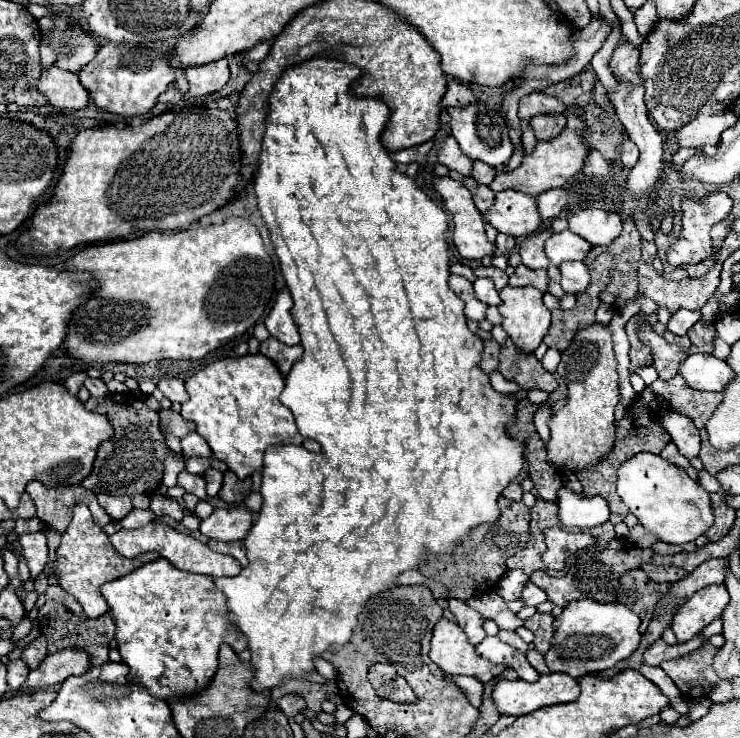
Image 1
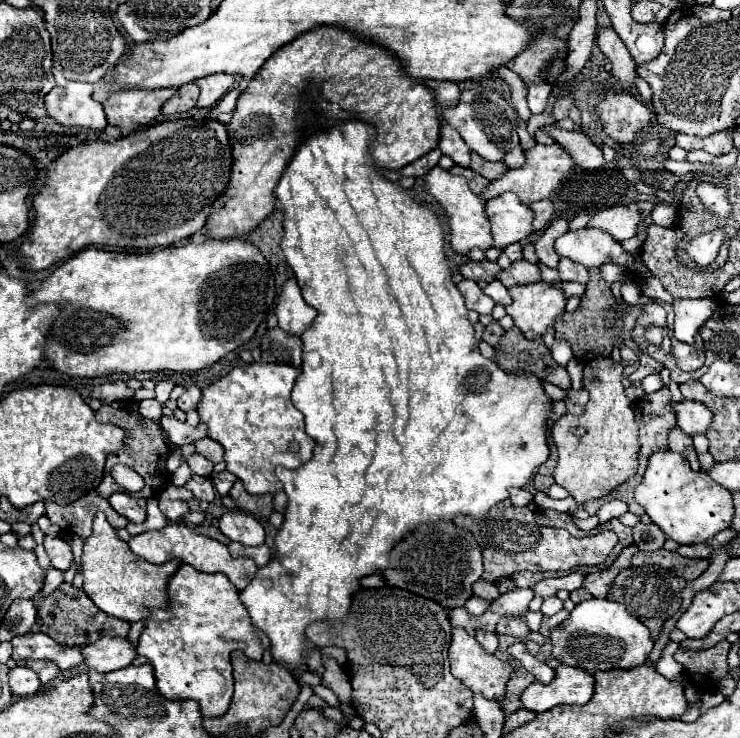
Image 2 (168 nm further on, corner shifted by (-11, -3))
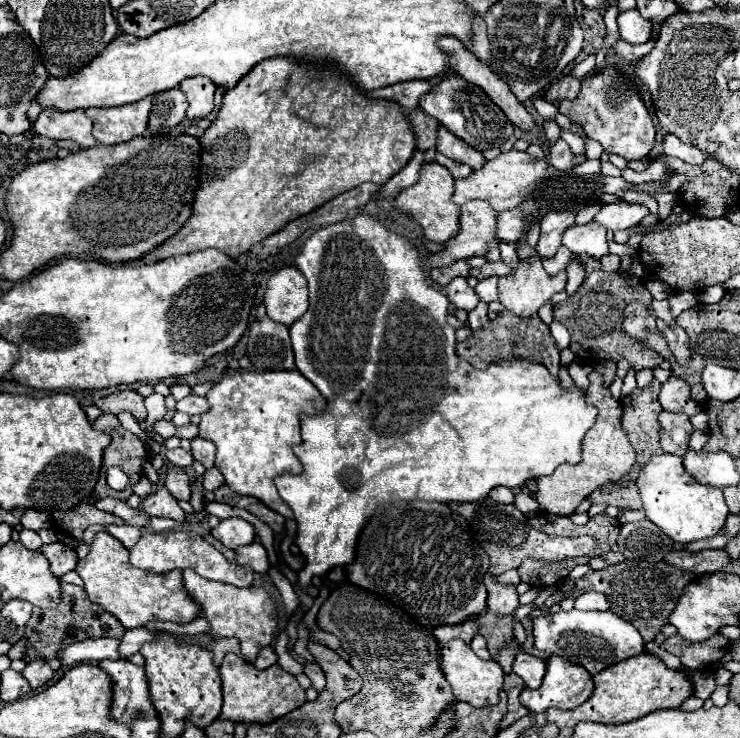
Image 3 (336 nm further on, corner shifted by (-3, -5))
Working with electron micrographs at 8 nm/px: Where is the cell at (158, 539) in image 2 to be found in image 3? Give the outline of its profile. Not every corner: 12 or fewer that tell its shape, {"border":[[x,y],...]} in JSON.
{"border":[[192,531],[142,535],[130,563],[150,573],[194,569],[250,587],[252,567],[228,563]]}

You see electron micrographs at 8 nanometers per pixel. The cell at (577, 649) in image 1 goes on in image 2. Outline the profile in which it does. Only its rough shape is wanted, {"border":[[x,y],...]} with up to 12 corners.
{"border":[[608,599],[578,603],[552,655],[590,675],[644,665],[648,627]]}

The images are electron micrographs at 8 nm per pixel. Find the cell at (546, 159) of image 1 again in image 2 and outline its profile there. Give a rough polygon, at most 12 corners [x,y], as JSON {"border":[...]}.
{"border":[[558,143],[526,151],[524,167],[492,181],[482,199],[514,191],[524,205],[550,197],[574,167]]}

